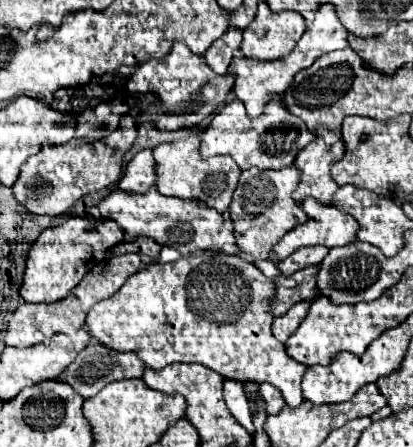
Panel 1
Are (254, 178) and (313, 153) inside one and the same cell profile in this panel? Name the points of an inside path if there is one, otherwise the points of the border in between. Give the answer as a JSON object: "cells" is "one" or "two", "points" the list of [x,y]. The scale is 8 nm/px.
{"cells":"two","points":[[293,165],[298,170],[301,170],[302,177],[292,196],[301,203]]}

